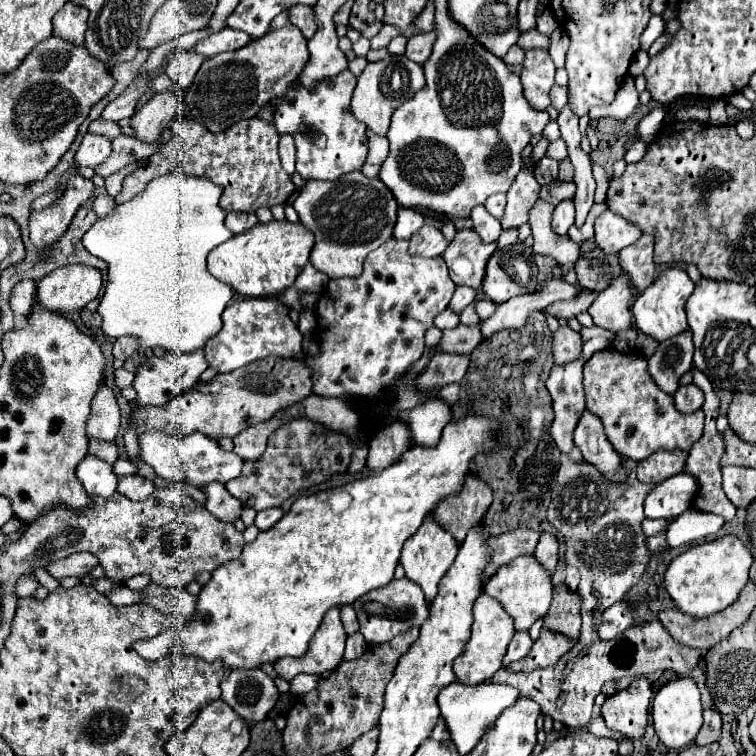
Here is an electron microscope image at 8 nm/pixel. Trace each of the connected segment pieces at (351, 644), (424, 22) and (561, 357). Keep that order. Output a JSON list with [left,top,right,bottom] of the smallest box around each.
[[344,633,366,661],[414,3,434,33],[552,327,580,363]]

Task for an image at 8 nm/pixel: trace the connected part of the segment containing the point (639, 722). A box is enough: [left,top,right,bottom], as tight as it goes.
[602,679,652,737]

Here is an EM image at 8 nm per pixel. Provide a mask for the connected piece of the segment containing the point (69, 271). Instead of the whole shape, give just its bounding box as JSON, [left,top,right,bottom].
[36,265,102,315]

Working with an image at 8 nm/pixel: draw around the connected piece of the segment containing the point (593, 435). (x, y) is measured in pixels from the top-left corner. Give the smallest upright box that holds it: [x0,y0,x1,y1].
[574,411,626,481]

